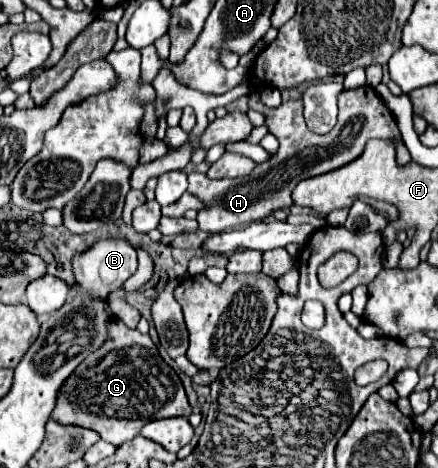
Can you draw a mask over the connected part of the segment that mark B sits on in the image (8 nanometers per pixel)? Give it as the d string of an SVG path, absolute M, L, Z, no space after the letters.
M112 238L112 240L96 242L88 252L76 256L72 260L72 266L74 266L74 276L78 282L76 292L90 294L92 298L98 298L98 300L106 300L110 292L118 290L136 272L138 260L136 260L136 250L126 240Z

